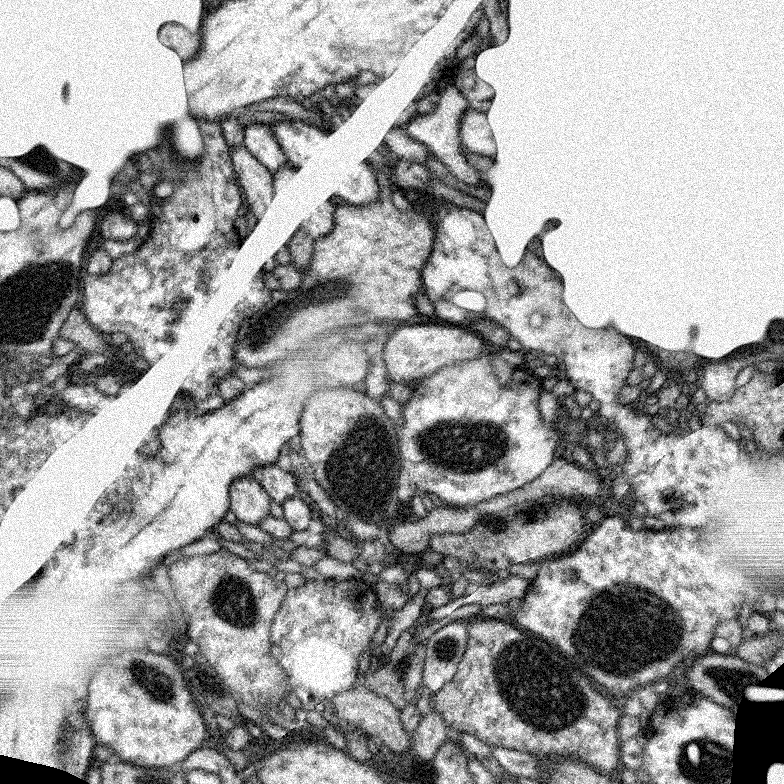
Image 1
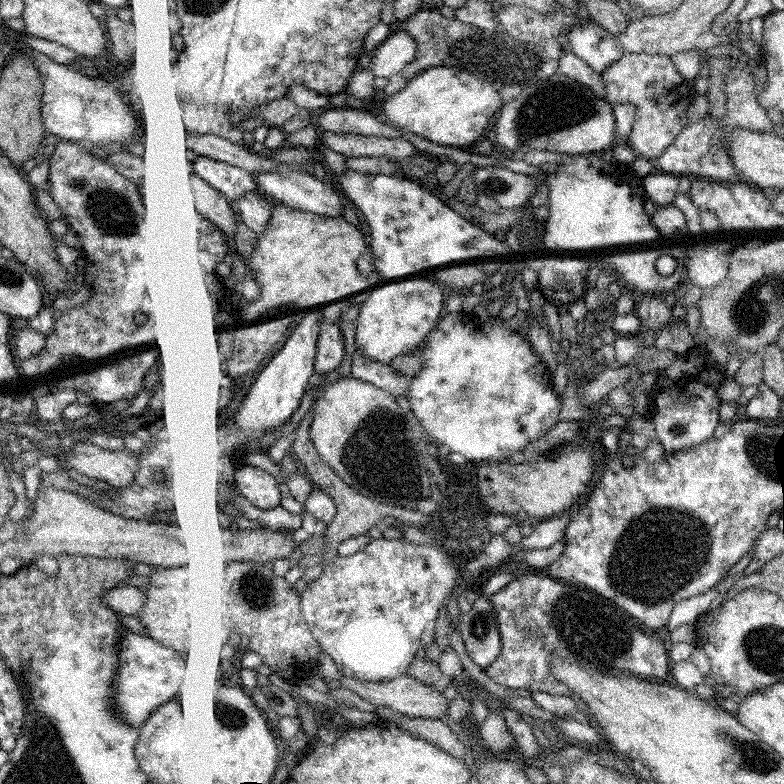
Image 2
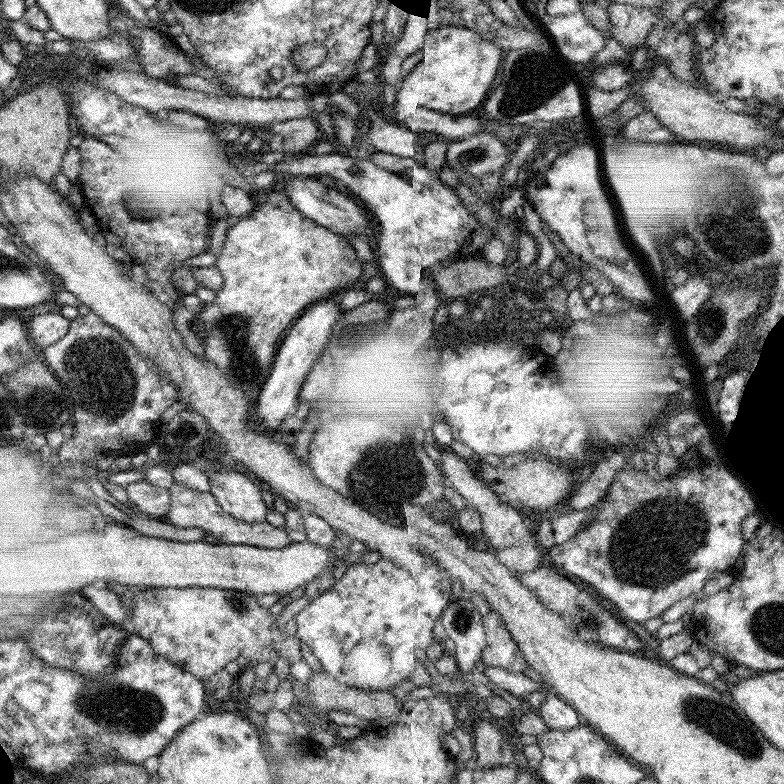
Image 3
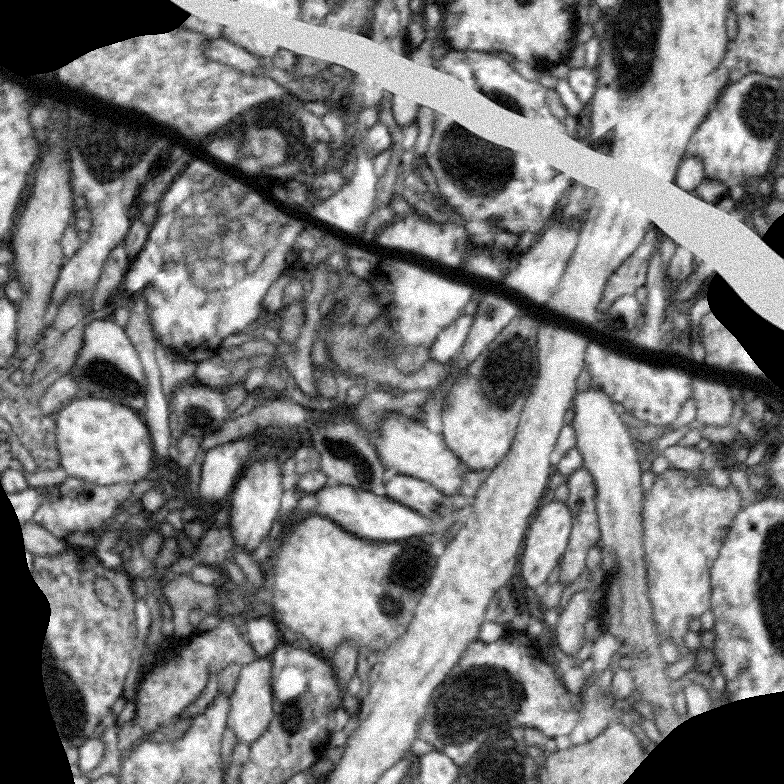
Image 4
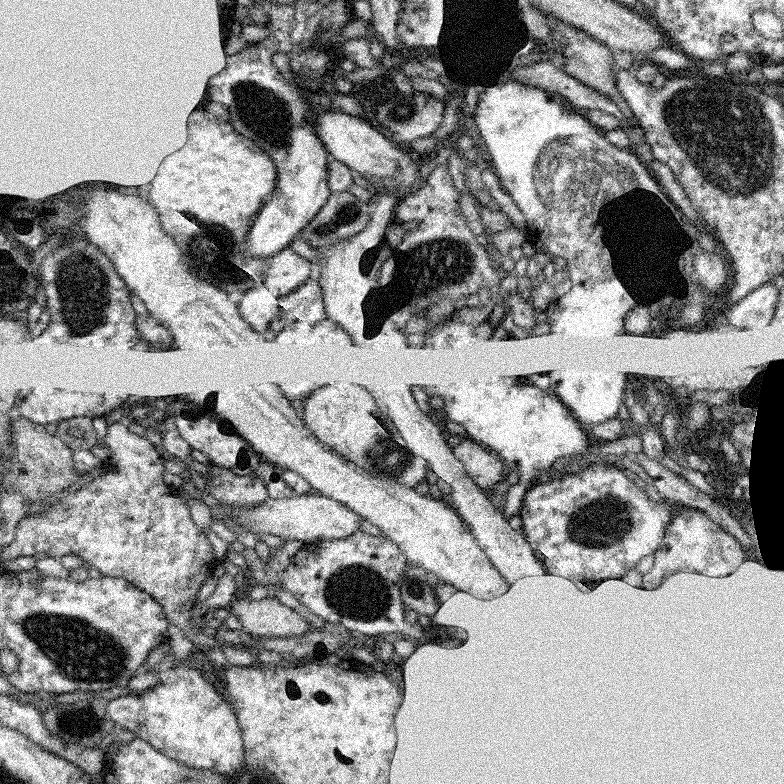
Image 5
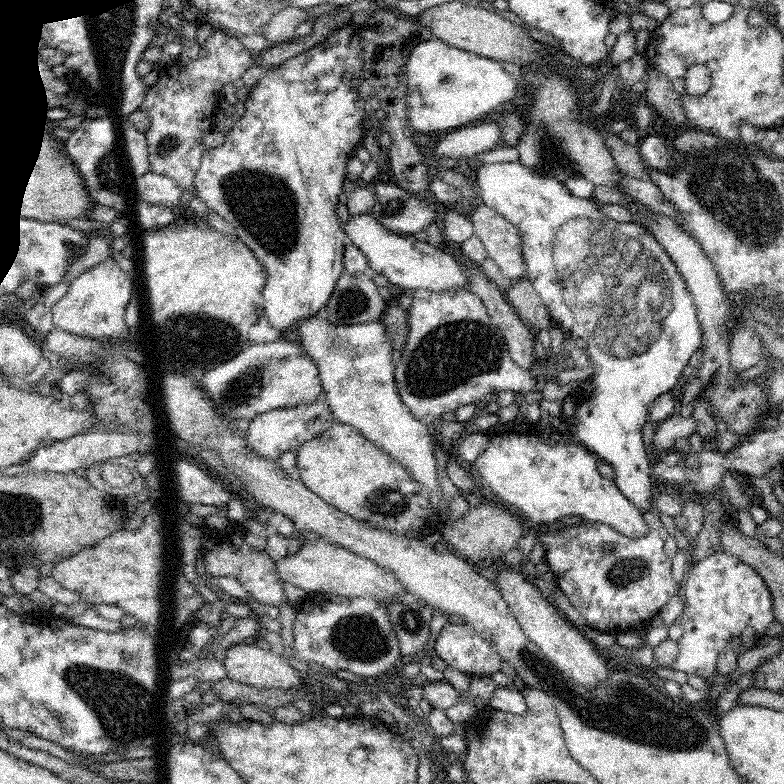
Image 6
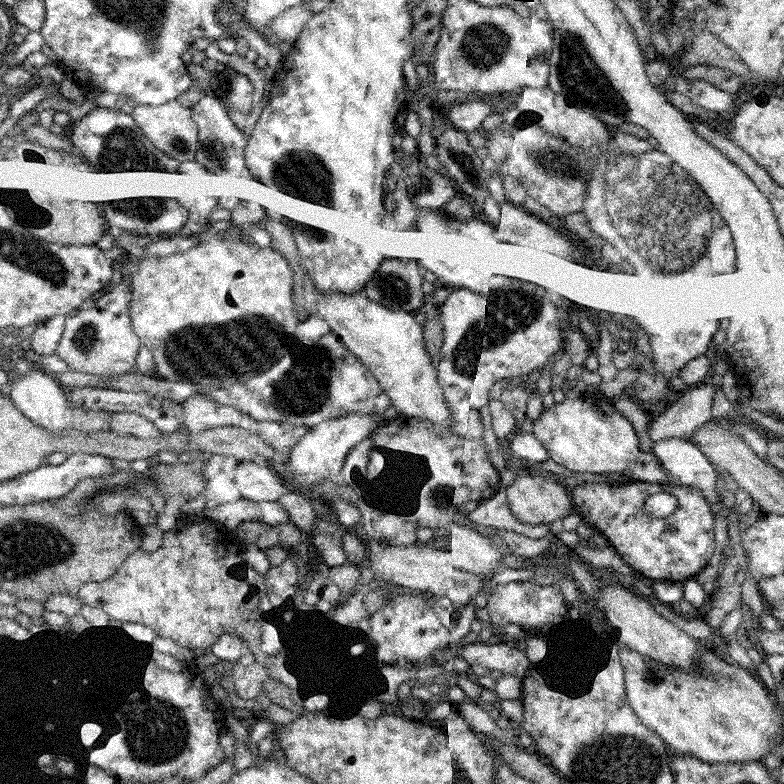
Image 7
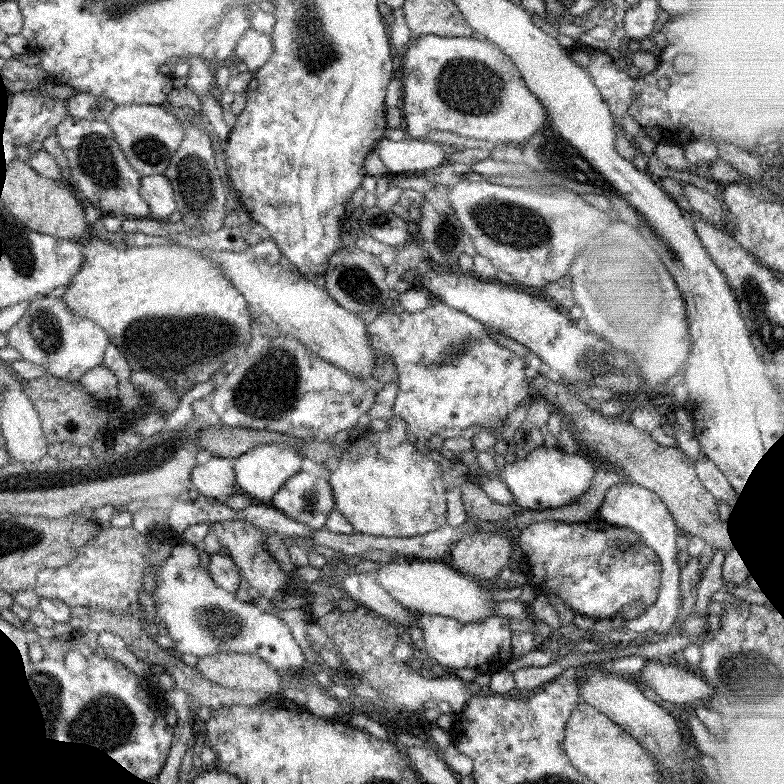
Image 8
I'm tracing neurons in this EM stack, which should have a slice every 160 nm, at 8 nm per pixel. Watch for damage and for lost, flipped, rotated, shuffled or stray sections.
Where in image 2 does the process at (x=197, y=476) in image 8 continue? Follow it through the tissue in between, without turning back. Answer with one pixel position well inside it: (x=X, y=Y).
(x=261, y=489)

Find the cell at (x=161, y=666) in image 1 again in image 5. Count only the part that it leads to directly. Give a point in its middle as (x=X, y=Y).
(x=182, y=715)

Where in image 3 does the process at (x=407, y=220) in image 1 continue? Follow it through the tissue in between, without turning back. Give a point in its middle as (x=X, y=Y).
(x=276, y=262)

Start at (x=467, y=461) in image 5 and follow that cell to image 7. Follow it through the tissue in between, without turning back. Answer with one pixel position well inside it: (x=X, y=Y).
(x=533, y=500)

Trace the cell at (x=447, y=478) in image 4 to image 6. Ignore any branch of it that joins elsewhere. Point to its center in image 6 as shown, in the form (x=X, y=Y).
(x=271, y=434)

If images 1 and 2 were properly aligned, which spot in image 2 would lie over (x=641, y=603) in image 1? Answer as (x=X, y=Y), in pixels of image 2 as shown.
(x=669, y=521)

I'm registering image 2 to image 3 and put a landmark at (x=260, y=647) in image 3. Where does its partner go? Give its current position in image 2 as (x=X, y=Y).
(x=264, y=628)

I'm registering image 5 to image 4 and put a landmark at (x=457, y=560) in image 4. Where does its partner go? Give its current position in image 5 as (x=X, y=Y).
(x=226, y=314)

